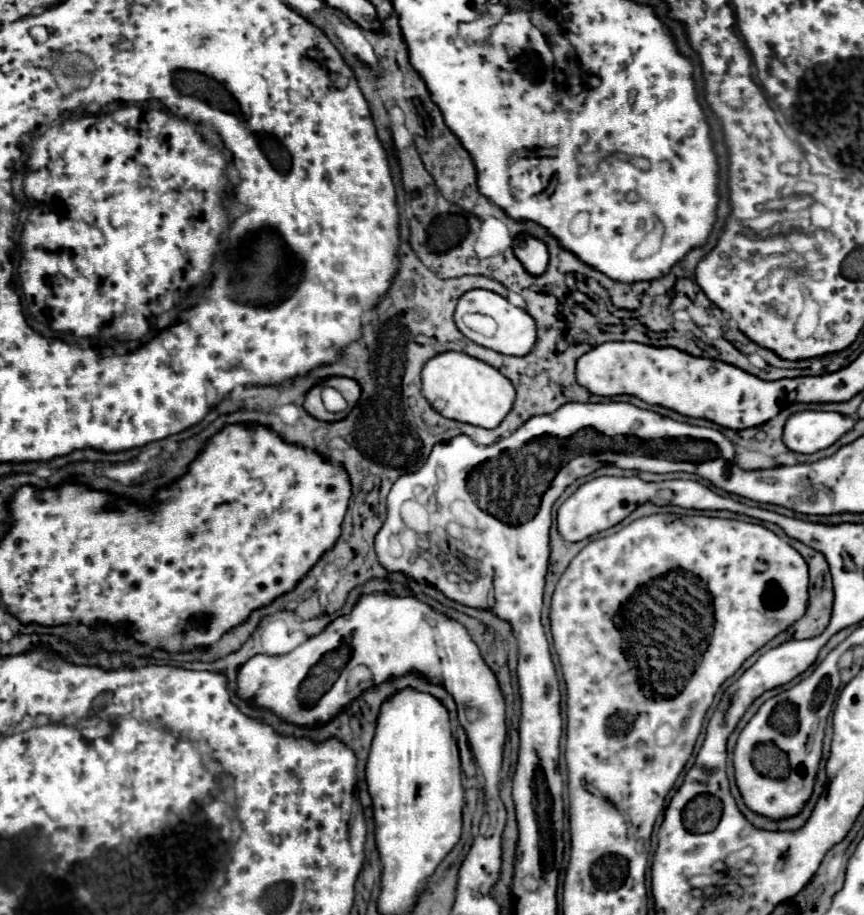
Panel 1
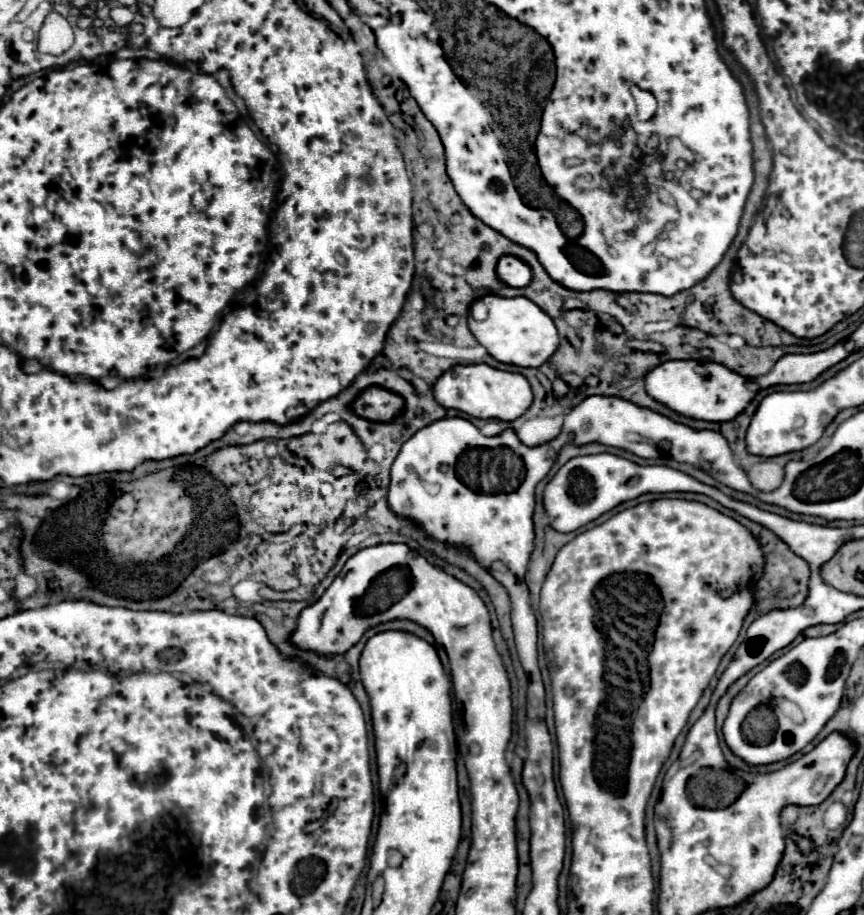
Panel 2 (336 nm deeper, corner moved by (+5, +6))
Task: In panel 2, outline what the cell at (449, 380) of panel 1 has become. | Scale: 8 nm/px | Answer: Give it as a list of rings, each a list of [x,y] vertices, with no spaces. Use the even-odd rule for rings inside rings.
[[[488,364],[454,366],[434,382],[432,390],[438,404],[442,404],[444,408],[466,412],[468,416],[474,416],[474,418],[496,418],[496,420],[510,422],[522,416],[532,404],[530,384],[522,374],[496,370]]]

